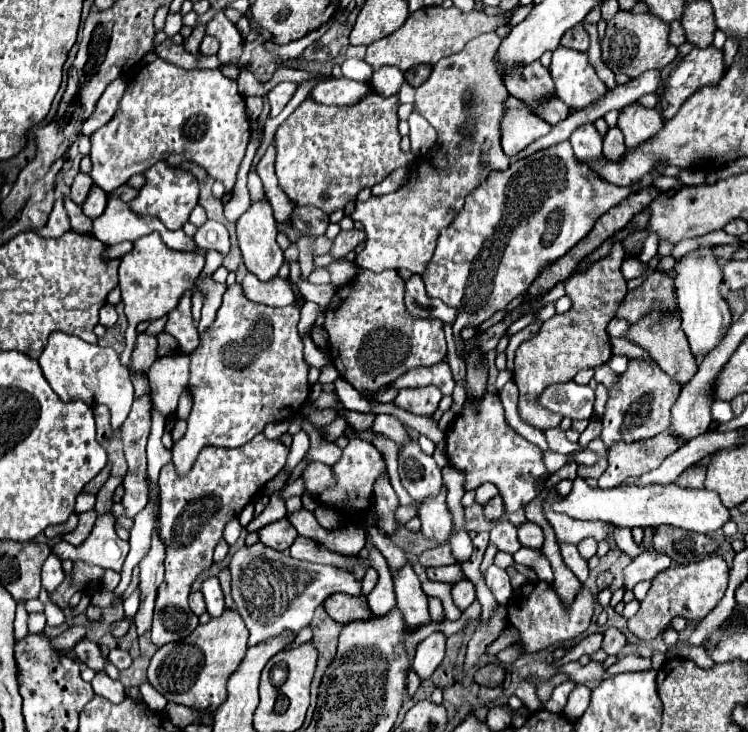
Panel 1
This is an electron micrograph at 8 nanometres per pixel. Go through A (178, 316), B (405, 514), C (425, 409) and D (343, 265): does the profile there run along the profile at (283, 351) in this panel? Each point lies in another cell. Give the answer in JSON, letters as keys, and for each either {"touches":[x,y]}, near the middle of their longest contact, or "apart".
{"A":{"touches":[198,345]},"B":"apart","C":"apart","D":"apart"}

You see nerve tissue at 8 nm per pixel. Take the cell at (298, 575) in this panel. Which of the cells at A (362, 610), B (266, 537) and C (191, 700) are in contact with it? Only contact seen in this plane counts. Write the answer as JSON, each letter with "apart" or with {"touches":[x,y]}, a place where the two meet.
{"A":{"touches":[342,593]},"B":{"touches":[270,546]},"C":{"touches":[244,623]}}

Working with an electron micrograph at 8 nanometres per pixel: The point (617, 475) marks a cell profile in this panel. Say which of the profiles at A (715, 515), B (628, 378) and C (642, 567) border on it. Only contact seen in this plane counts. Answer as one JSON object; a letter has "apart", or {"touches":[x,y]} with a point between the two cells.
{"A":{"touches":[609,487]},"B":{"touches":[633,441]},"C":"apart"}

